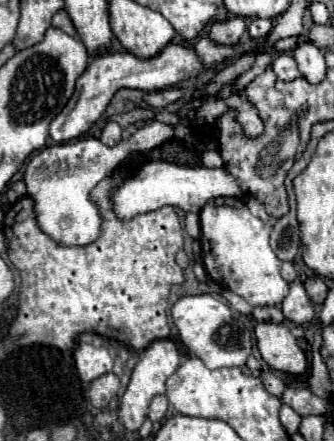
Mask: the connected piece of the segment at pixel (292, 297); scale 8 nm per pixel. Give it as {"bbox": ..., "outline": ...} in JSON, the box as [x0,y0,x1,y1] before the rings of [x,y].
{"bbox":[282,283,314,325],"outline":[[[292,283],[290,293],[282,301],[282,313],[286,319],[294,321],[296,325],[308,323],[314,317],[312,301],[308,299],[302,283]]]}

